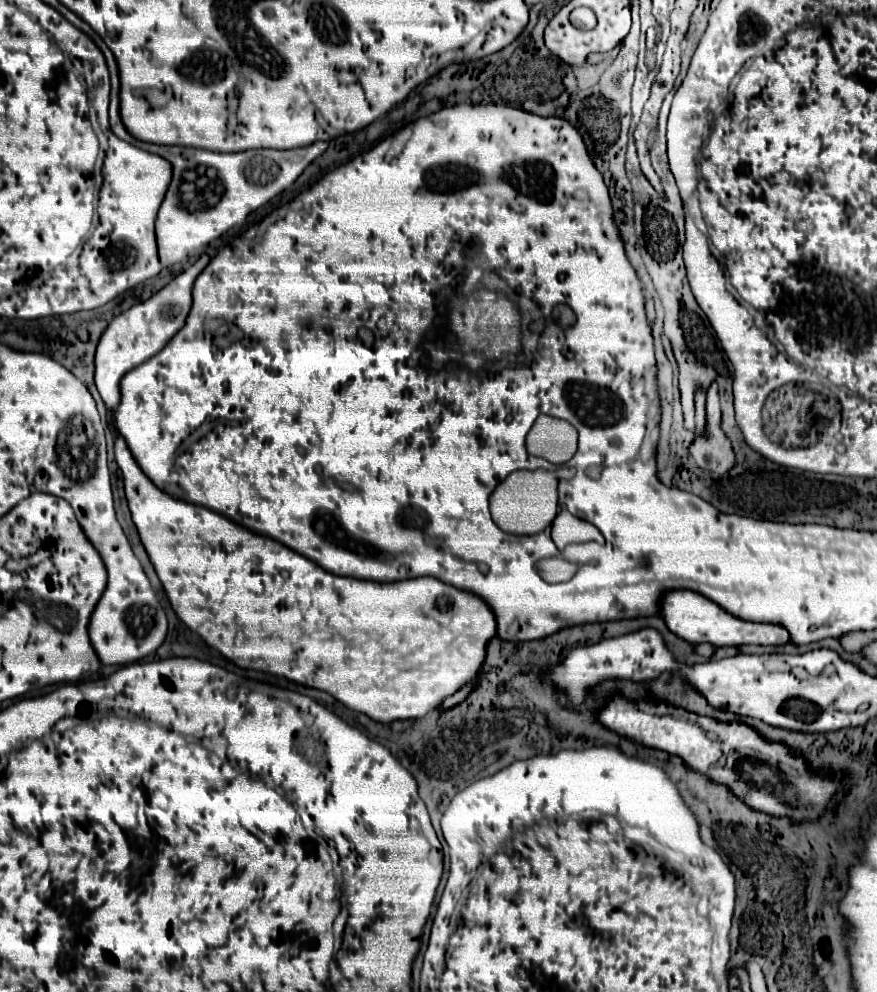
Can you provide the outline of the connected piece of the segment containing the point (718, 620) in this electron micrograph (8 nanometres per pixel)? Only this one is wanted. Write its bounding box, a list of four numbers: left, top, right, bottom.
[660,590,788,648]

